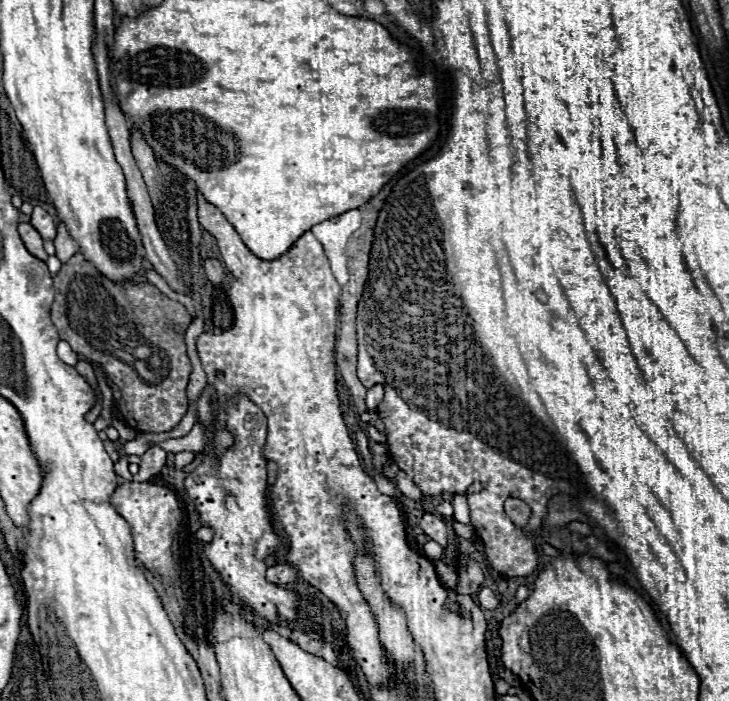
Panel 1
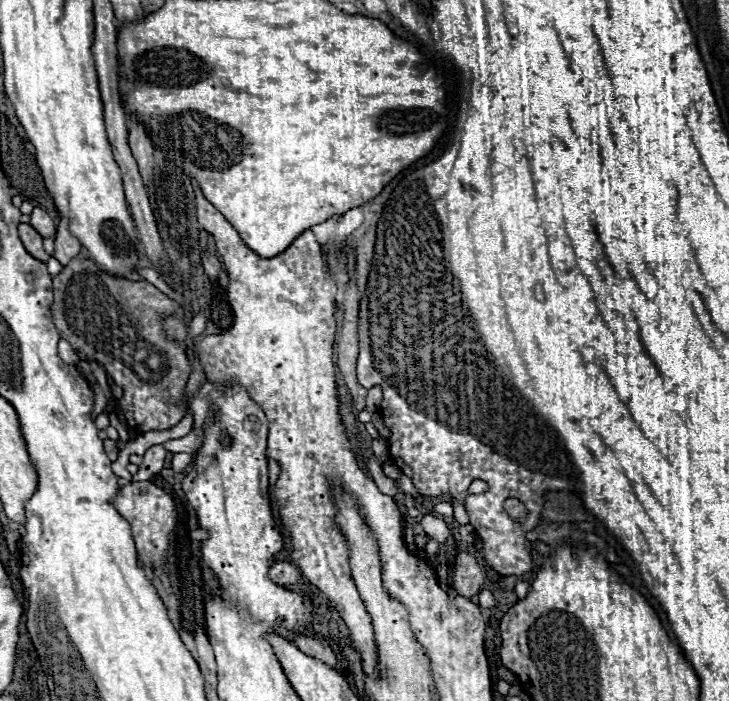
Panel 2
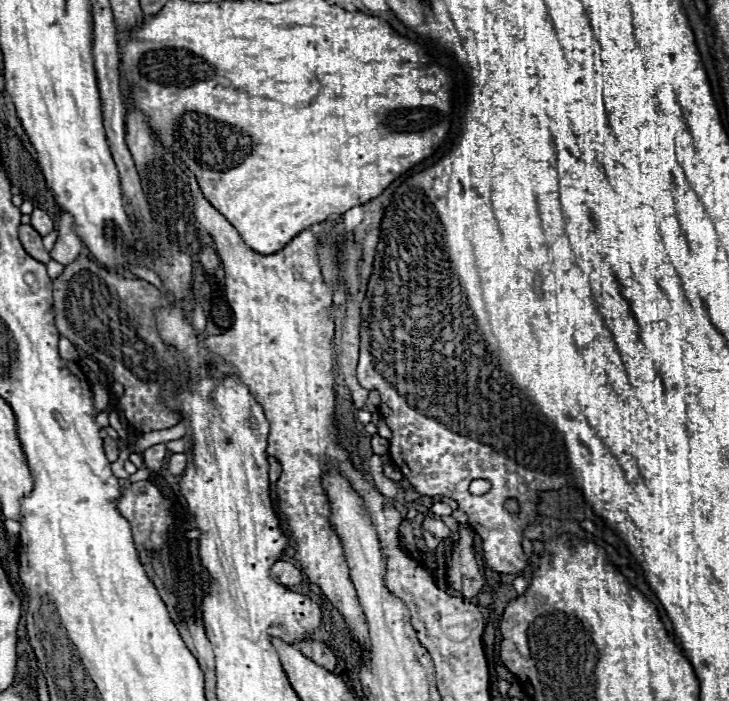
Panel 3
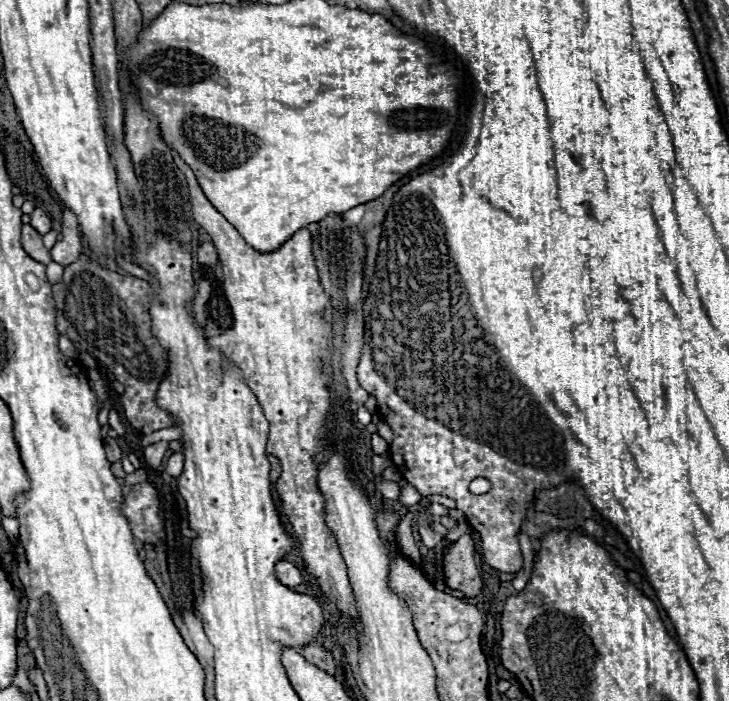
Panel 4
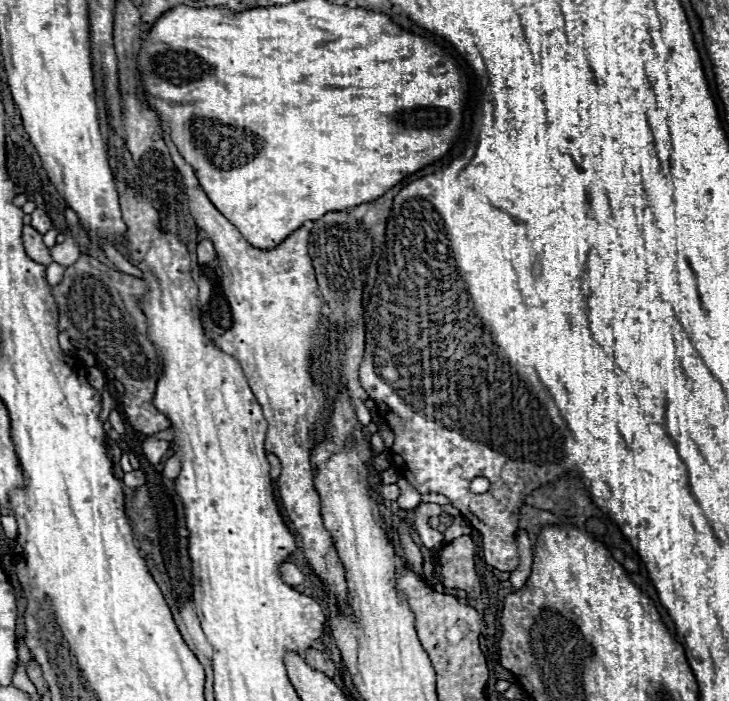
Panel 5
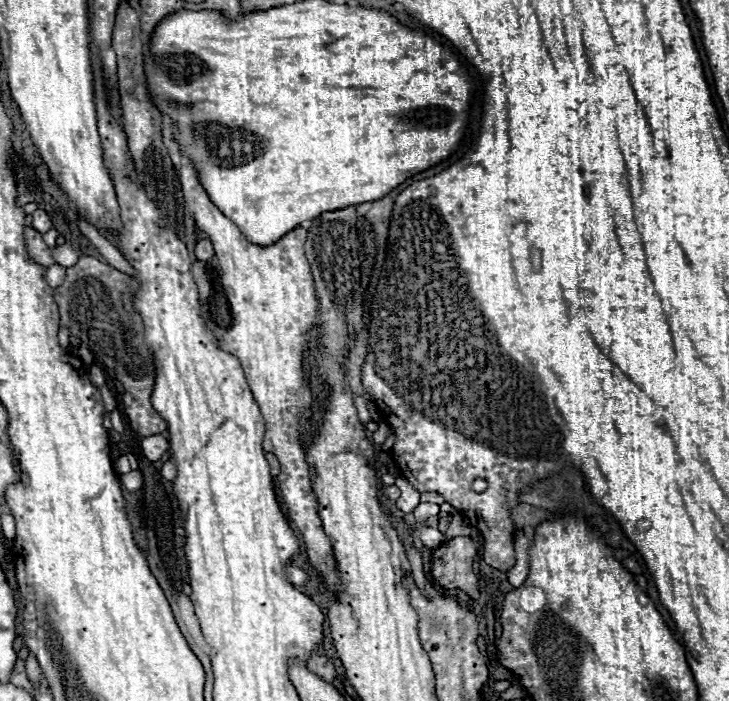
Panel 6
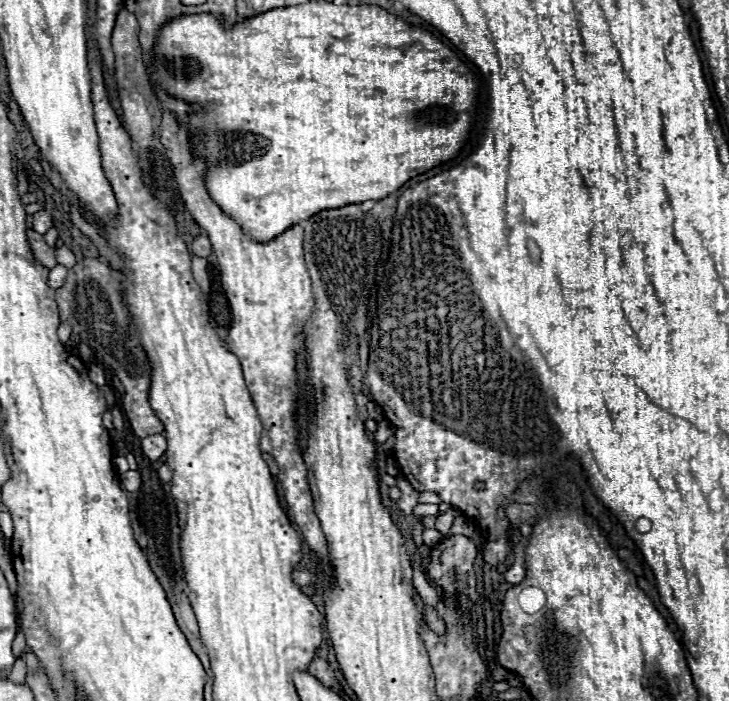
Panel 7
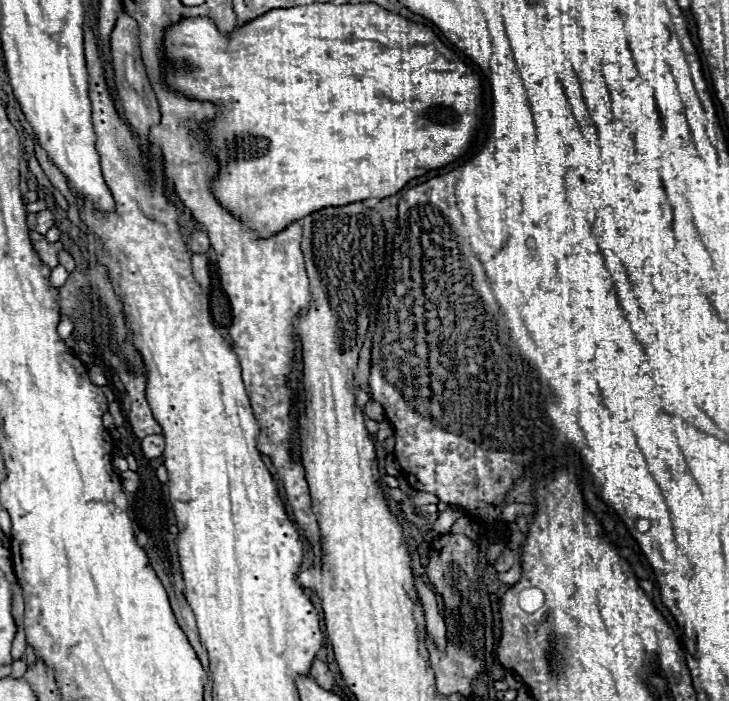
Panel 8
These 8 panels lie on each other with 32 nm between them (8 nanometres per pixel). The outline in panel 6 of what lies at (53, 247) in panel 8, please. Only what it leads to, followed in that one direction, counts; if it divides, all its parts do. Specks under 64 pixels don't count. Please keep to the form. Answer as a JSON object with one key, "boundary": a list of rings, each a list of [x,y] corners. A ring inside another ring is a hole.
{"boundary":[[[26,226],[24,228],[24,240],[26,240],[26,250],[30,254],[30,258],[42,266],[52,266],[54,258],[52,258],[52,250],[44,244],[42,234],[36,232],[34,228]]]}

